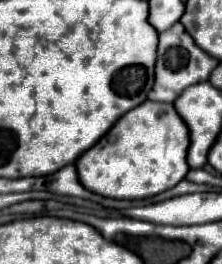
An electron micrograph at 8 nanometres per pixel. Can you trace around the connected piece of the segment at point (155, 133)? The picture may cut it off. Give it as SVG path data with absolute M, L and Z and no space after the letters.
M146 100L140 106L132 108L128 114L124 114L112 126L112 130L108 130L108 134L104 134L104 138L100 138L100 142L96 142L96 146L86 150L76 160L78 178L80 178L82 186L86 186L88 190L92 190L96 194L108 196L108 198L138 200L138 198L156 196L156 194L176 186L176 182L180 182L180 178L184 178L188 174L188 170L190 170L188 162L186 162L188 146L190 146L188 126L180 118L180 114L174 110L174 106L166 104L166 102Z

